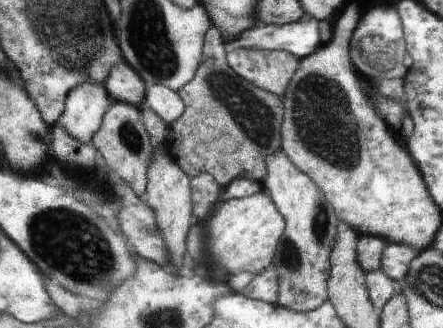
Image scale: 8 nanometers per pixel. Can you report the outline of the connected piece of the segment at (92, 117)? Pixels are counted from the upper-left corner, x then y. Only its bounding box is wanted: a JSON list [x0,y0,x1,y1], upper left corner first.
[58,81,115,142]

